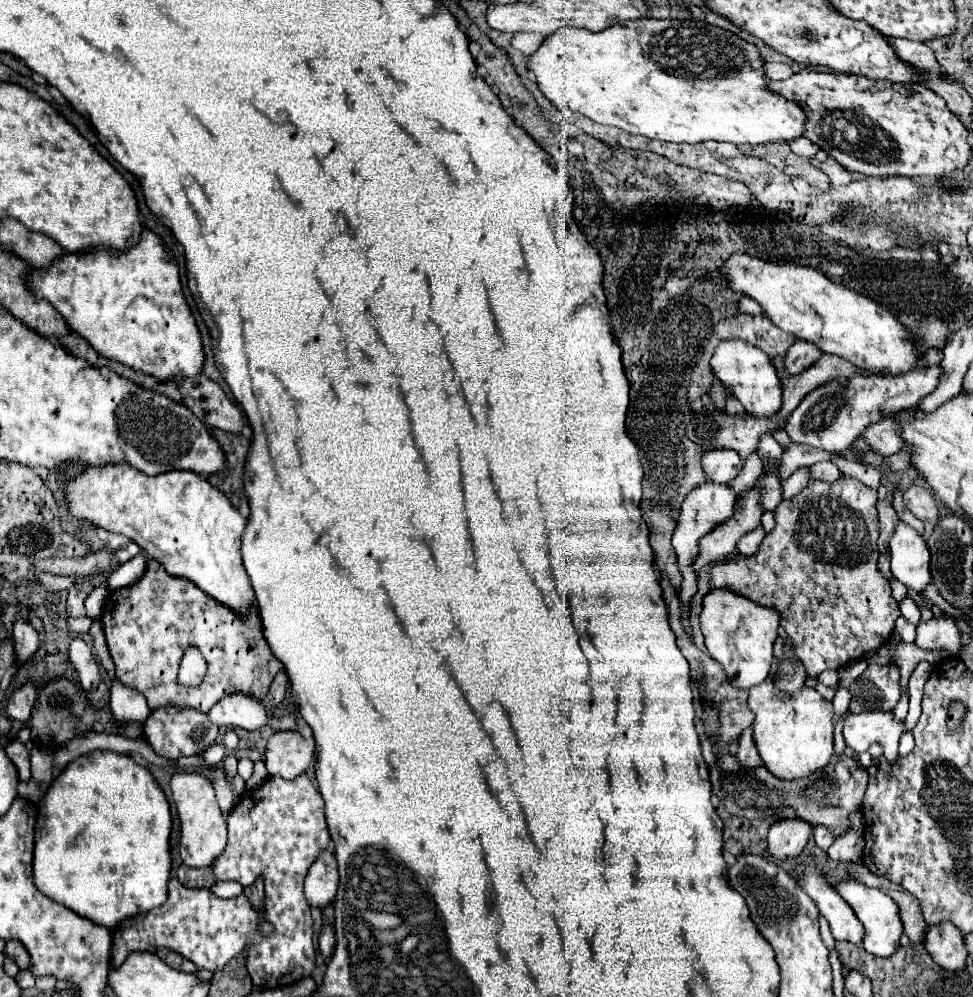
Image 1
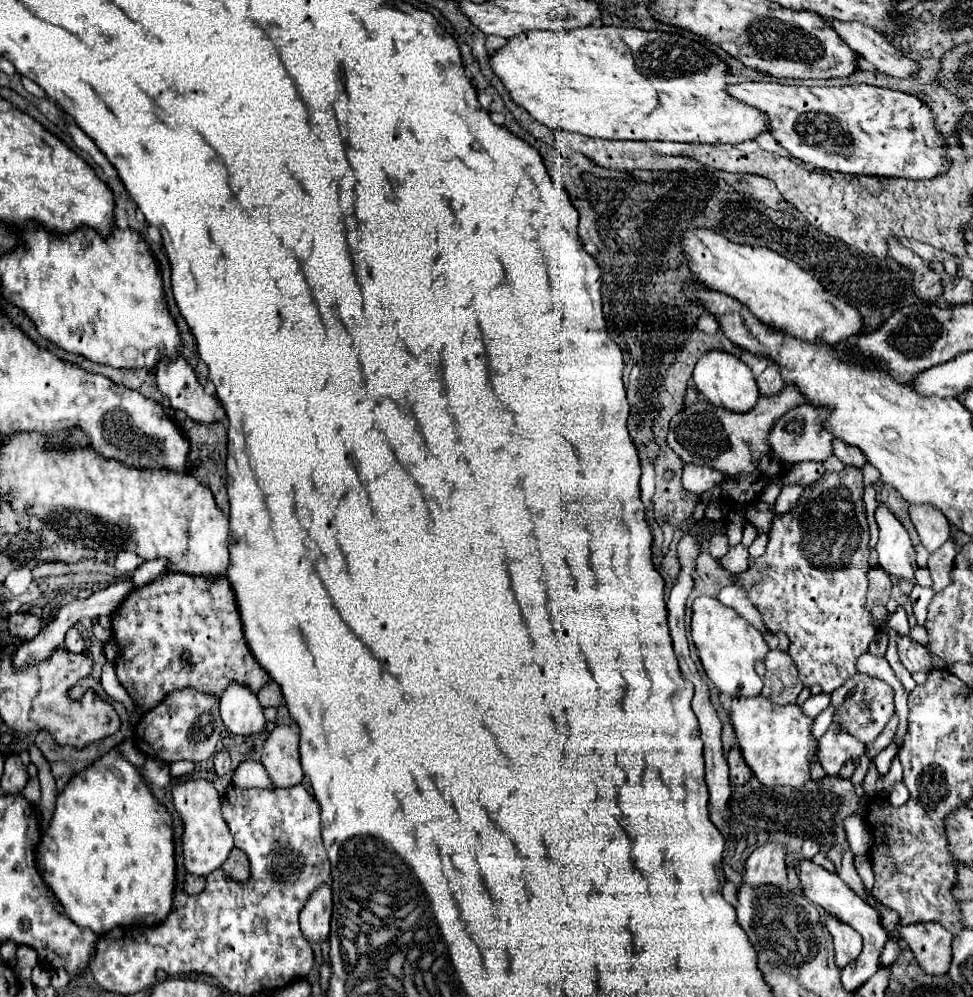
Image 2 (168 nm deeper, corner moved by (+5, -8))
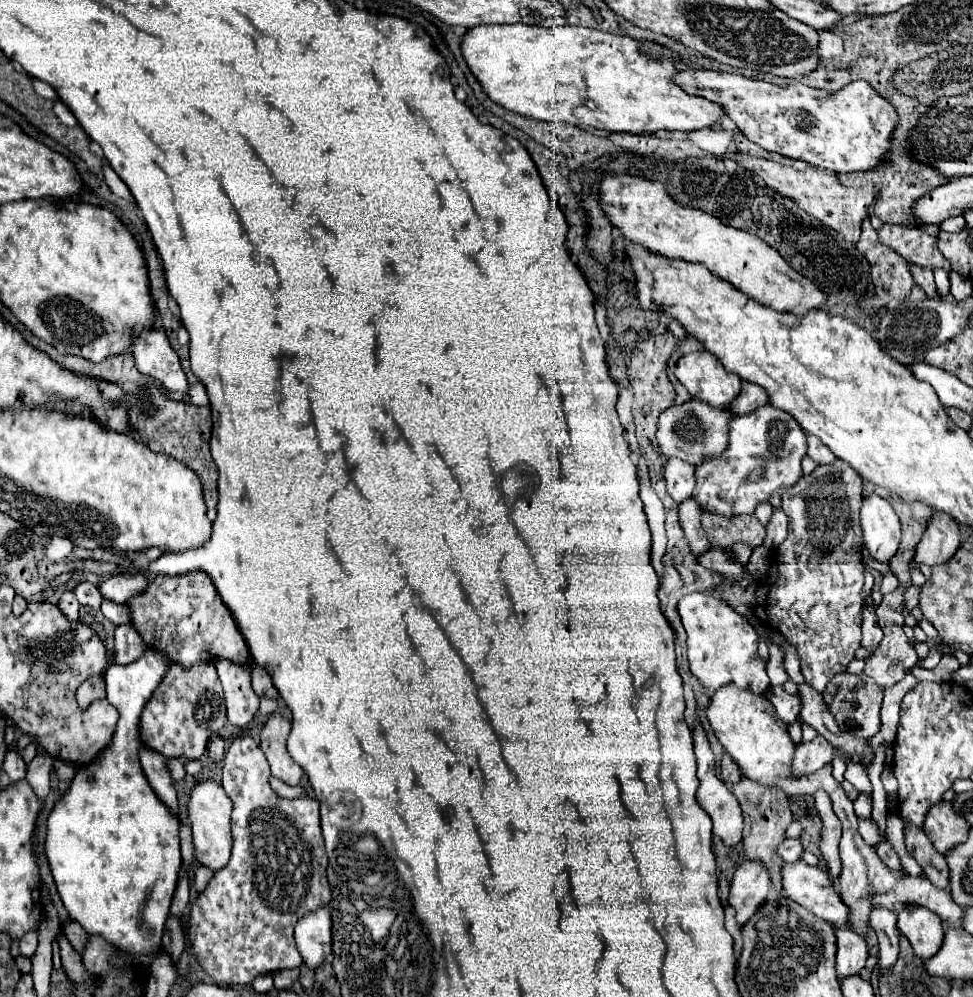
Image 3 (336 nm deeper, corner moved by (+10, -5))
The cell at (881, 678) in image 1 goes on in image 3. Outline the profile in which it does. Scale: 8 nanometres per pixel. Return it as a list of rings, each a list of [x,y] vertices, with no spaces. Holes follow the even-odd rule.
[[[840,673],[836,675],[826,691],[822,693],[828,709],[834,713],[838,725],[846,729],[846,733],[852,733],[854,737],[870,739],[880,731],[880,705],[882,705],[882,689],[870,681],[866,675],[850,675],[850,673]]]

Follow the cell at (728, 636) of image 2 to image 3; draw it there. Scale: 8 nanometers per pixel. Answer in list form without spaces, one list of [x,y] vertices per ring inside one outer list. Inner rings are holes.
[[[690,593],[682,597],[678,601],[678,613],[688,635],[690,671],[706,691],[716,691],[730,683],[752,693],[766,691],[770,681],[766,661],[758,655],[758,633],[742,615],[710,593]]]

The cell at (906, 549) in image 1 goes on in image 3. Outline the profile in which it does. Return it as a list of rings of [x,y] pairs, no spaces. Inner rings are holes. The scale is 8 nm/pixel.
[[[874,493],[864,497],[860,509],[860,527],[862,545],[870,553],[870,557],[888,563],[896,553],[902,535],[898,515],[892,505]]]

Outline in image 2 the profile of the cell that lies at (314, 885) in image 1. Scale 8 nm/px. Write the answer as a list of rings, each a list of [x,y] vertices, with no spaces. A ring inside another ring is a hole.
[[[321,884],[305,902],[299,914],[301,932],[307,940],[325,940],[329,936],[331,922],[331,886]]]

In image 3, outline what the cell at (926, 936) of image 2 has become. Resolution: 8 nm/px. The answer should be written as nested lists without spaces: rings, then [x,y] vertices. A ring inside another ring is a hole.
[[[912,905],[900,911],[898,929],[902,935],[908,937],[914,953],[924,961],[932,957],[942,945],[942,937],[944,937],[942,921],[936,913],[932,913],[926,907]]]

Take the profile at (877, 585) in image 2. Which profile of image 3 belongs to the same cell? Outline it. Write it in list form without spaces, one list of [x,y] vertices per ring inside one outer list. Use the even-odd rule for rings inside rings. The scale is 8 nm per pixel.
[[[872,597],[868,599],[868,607],[864,607],[864,623],[862,623],[862,647],[874,651],[882,641],[882,629],[878,627]]]

